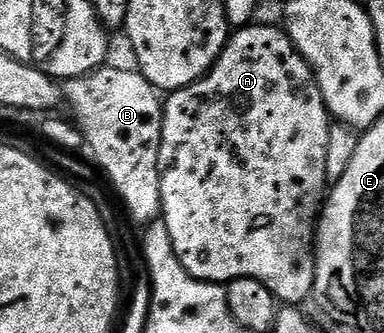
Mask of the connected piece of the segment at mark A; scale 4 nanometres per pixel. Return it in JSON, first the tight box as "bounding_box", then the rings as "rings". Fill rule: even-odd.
{"bounding_box":[158,24,331,304],"rings":[[[250,24],[234,29],[230,33],[229,43],[223,48],[214,66],[198,82],[172,91],[164,99],[162,140],[158,152],[158,168],[161,175],[160,217],[167,224],[167,232],[171,232],[175,256],[179,256],[183,268],[187,268],[191,277],[197,278],[200,282],[218,284],[228,284],[236,278],[254,278],[276,296],[278,303],[301,304],[304,298],[308,299],[312,295],[315,284],[315,231],[327,197],[327,132],[331,125],[331,115],[319,92],[313,70],[294,48],[289,35],[278,27],[276,30],[273,26],[257,25]]]}

